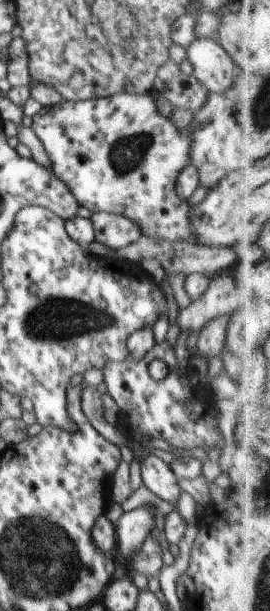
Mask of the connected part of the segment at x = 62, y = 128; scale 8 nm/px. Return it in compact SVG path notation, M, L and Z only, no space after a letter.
M119 92L108 98L88 99L78 102L70 102L69 100L61 101L57 105L43 107L38 113L32 117L32 130L41 140L47 155L51 162L51 170L54 174L69 186L74 198L77 199L80 206L86 207L92 212L109 212L122 215L134 221L141 230L143 236L149 236L157 239L164 239L170 242L194 241L194 233L190 222L191 207L188 200L182 200L176 192L176 181L179 174L192 163L190 158L190 147L192 144L192 134L194 131L201 129L205 124L211 121L222 120L222 111L226 108L227 99L222 94L214 94L208 92L208 99L201 109L194 114L192 124L185 129L179 129L170 118L166 118L159 113L155 97L153 93L149 94L130 94L129 92Z

